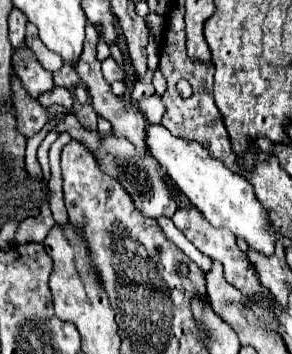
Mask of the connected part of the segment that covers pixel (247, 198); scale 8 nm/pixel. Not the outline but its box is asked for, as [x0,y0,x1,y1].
[147,124,275,256]

